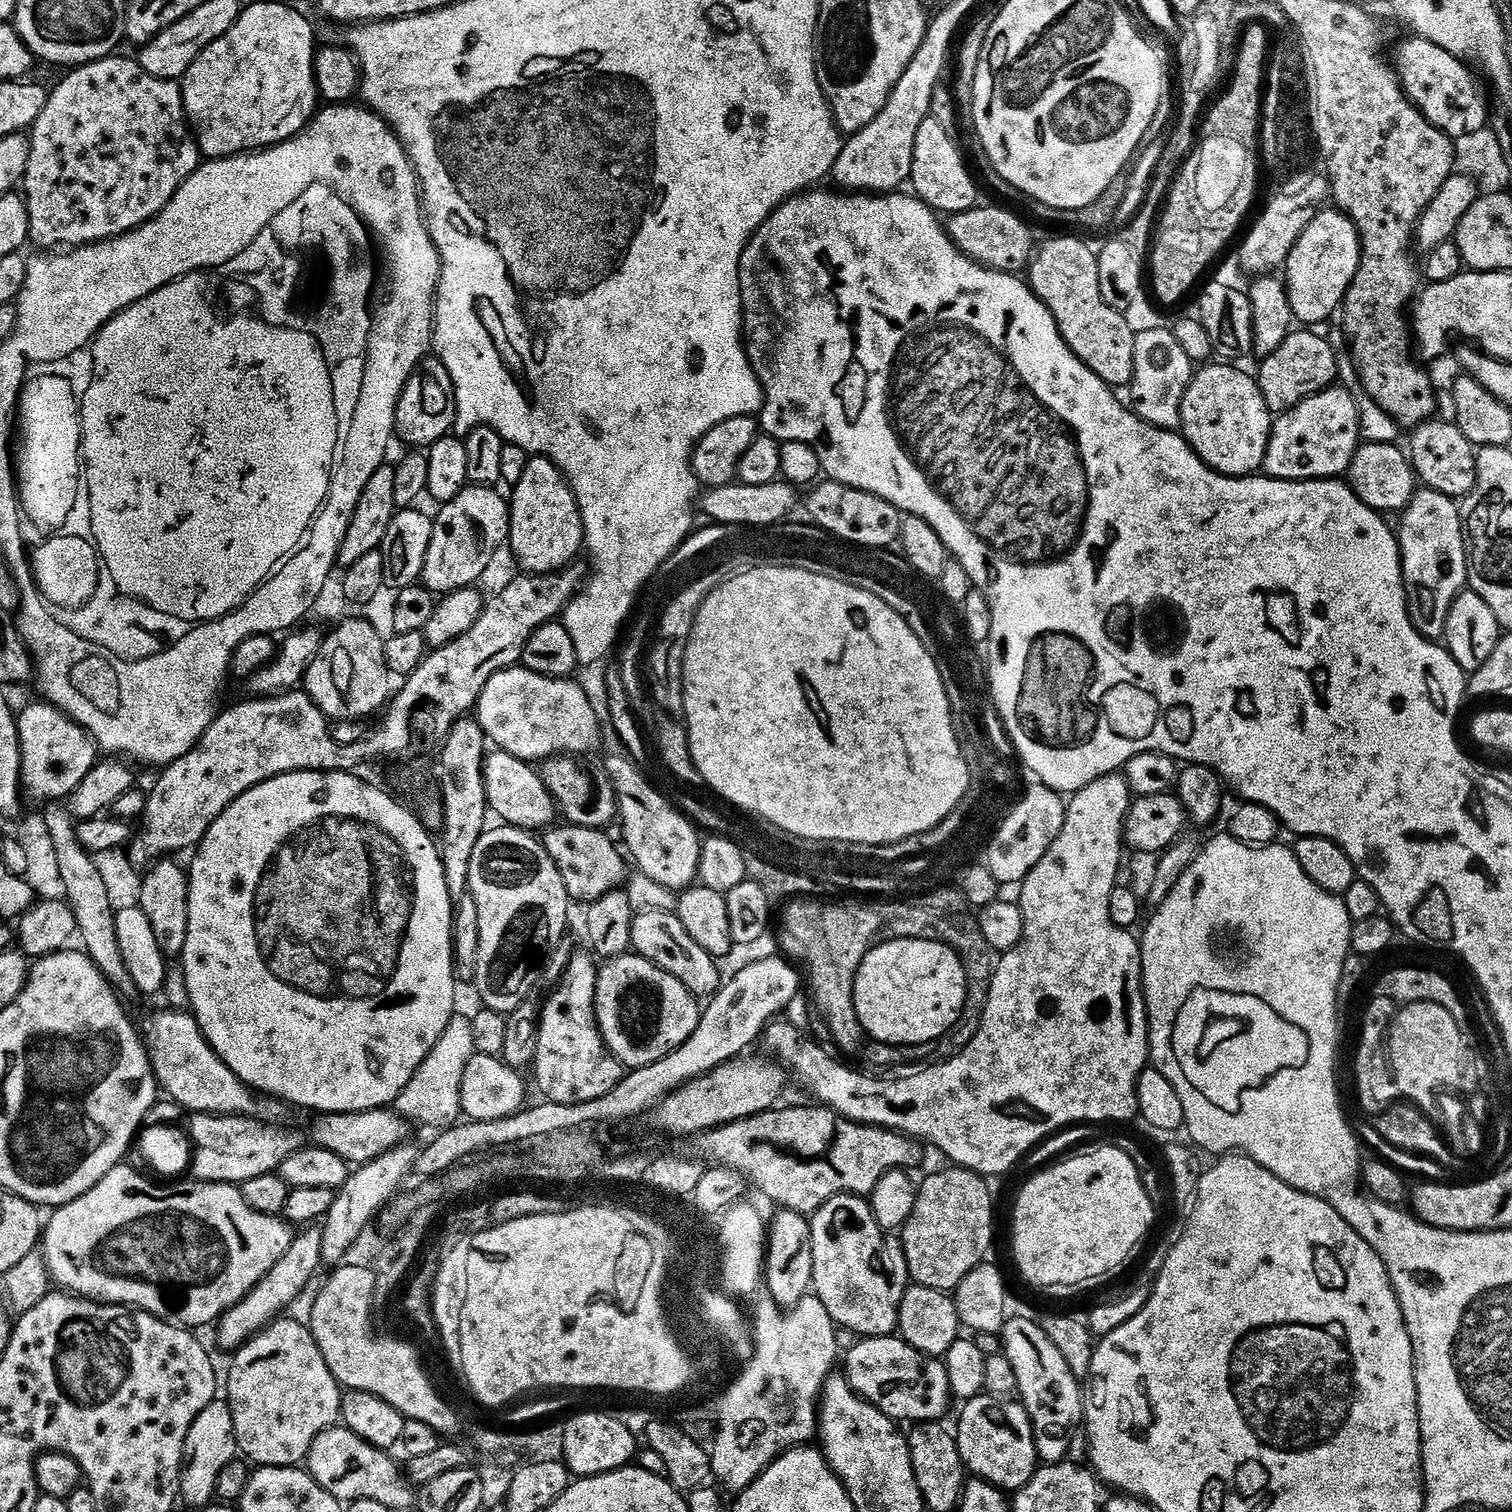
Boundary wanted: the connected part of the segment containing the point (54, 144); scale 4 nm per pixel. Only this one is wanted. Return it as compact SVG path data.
M121 54L104 56L89 64L82 64L79 68L71 69L53 87L48 94L48 101L38 114L36 123L30 129L32 149L30 150L30 166L26 166L22 195L28 204L29 236L32 244L36 243L40 250L60 250L67 246L69 249L82 248L85 244L101 244L103 240L113 240L116 236L124 236L134 231L148 220L155 220L174 198L174 194L186 182L186 178L193 176L202 163L202 153L195 135L188 123L188 113L184 111L184 94L181 85L174 80L154 78L142 70L139 59L127 60Z

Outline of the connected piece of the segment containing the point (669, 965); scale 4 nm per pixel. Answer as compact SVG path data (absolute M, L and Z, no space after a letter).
M649 908L637 911L632 923L632 942L635 955L654 962L654 966L666 970L666 974L674 974L674 978L678 978L678 982L682 982L682 986L686 986L686 990L690 990L693 996L711 998L720 991L722 975L716 965L719 964L717 957L702 950L702 946L690 938L686 926L682 926L682 918L675 912Z

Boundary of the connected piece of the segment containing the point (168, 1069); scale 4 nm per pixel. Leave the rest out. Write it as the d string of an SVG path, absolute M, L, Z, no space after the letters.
M191 1011L154 1013L145 1022L144 1028L142 1024L142 1039L148 1049L148 1059L152 1061L152 1073L156 1075L157 1085L163 1091L165 1088L168 1091L167 1099L173 1104L179 1104L185 1113L207 1112L210 1116L234 1116L234 1108L238 1110L238 1106L244 1106L242 1102L255 1102L258 1099L257 1093L243 1084L234 1070L230 1070L230 1066L222 1062L222 1058L218 1058Z

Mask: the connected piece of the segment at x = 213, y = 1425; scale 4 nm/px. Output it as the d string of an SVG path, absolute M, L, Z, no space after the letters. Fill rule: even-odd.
M217 1398L194 1418L194 1426L190 1426L190 1434L186 1434L184 1447L184 1471L180 1473L179 1499L184 1500L192 1508L207 1509L217 1499L216 1487L218 1474L232 1460L237 1459L238 1449L234 1434L234 1418L230 1414L227 1399Z

